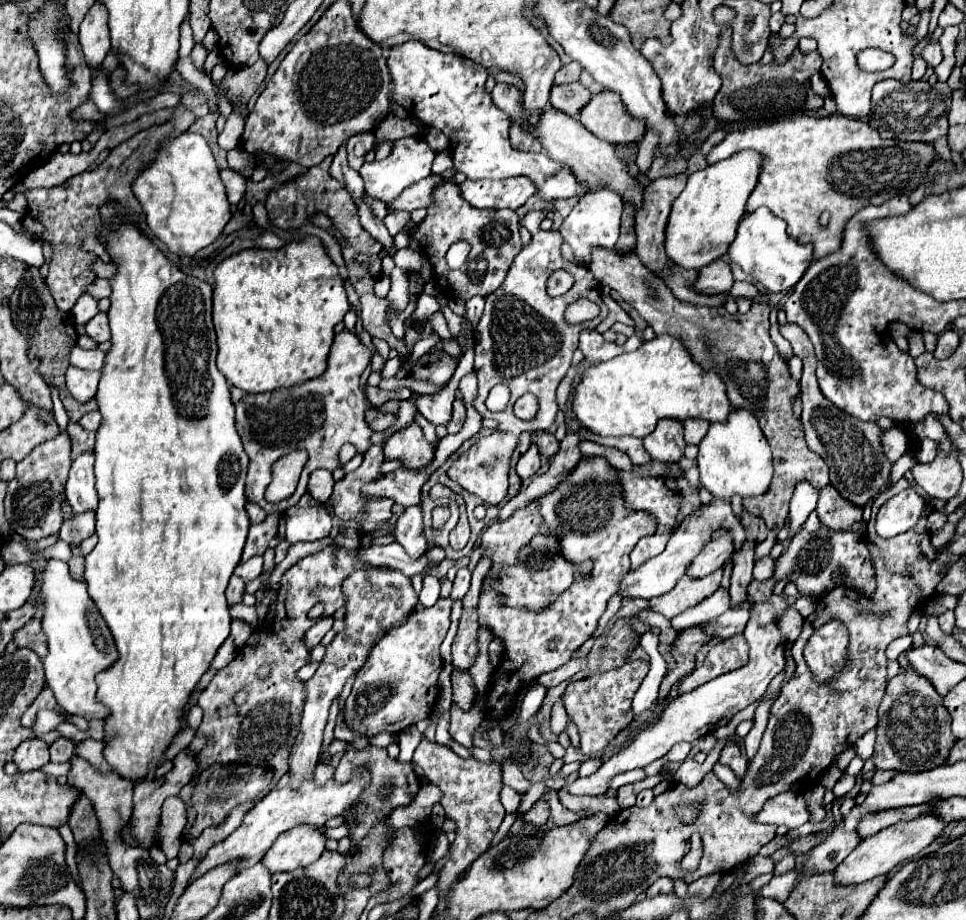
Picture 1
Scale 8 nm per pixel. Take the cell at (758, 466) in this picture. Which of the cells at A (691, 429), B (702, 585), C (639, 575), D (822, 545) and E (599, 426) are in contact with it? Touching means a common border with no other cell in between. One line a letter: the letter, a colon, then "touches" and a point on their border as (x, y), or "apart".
A: touches (704, 434)
B: apart
C: touches (721, 498)
D: apart
E: touches (724, 420)

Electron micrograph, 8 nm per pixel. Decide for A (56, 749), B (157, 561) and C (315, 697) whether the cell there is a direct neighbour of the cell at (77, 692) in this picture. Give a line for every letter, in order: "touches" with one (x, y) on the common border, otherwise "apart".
A: apart
B: touches (114, 645)
C: apart

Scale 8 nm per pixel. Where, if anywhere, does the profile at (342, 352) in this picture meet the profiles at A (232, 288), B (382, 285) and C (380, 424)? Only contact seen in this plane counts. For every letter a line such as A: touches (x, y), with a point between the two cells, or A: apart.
A: touches (300, 382)
B: apart
C: touches (365, 419)

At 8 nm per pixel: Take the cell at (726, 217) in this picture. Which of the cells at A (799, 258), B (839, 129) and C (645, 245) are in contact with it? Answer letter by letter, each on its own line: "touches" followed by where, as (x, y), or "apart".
A: touches (735, 233)
B: touches (760, 170)
C: touches (668, 222)

